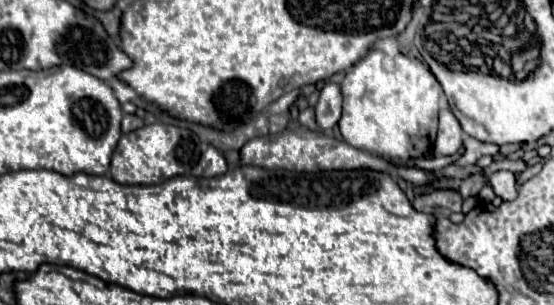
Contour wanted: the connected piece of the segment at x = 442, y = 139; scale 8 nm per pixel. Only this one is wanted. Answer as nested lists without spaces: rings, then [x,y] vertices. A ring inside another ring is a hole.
[[[448,106],[440,110],[440,128],[434,142],[434,152],[442,156],[454,156],[462,148],[462,128]]]

